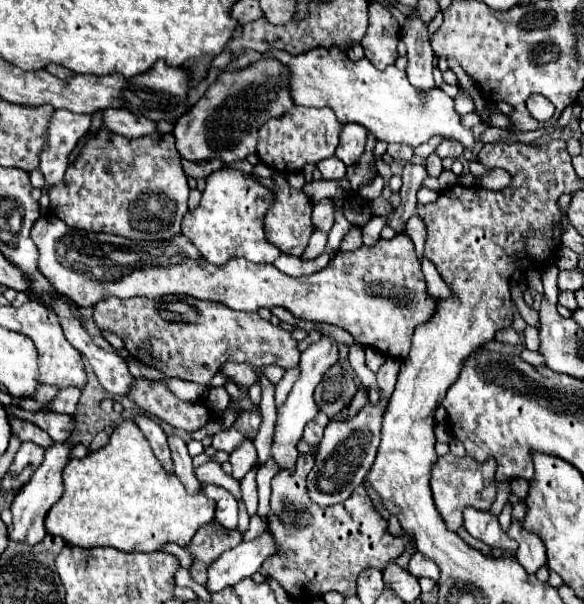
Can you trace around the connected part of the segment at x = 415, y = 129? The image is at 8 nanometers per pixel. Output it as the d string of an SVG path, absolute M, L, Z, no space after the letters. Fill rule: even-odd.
M318 47L302 55L270 51L270 55L290 69L290 93L296 105L330 107L340 123L358 123L378 141L386 143L404 143L416 149L432 137L442 137L462 143L464 149L474 149L474 133L470 127L462 125L462 115L454 109L452 97L438 87L418 91L396 65L388 65L384 71L378 71L368 59L350 61L338 47Z

